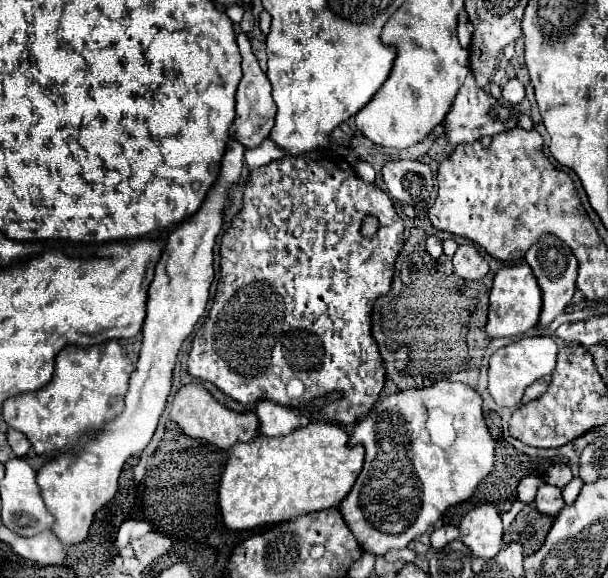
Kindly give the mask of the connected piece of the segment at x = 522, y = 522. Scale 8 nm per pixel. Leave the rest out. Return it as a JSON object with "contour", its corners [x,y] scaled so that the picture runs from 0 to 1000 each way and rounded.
{"contour":[[[863,874],[863,881],[844,901],[837,922],[831,922],[827,933],[831,933],[831,939],[857,936],[863,960],[873,960],[893,943],[910,901],[913,901],[910,894],[883,888],[877,874]]]}

